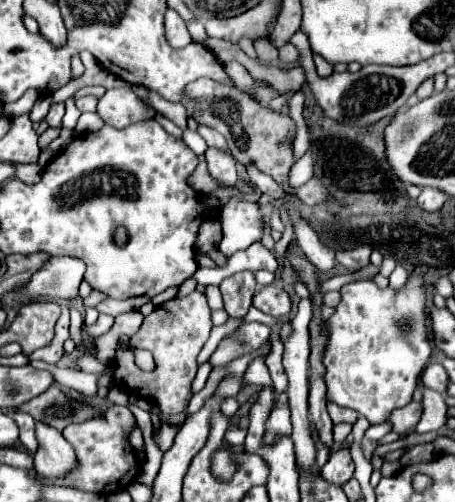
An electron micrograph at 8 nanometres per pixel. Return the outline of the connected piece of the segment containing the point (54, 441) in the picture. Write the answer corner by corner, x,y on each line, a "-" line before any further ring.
36,423
36,439
40,447
34,455
34,467
42,477
68,477
68,473
76,469
76,453
60,431
44,423

